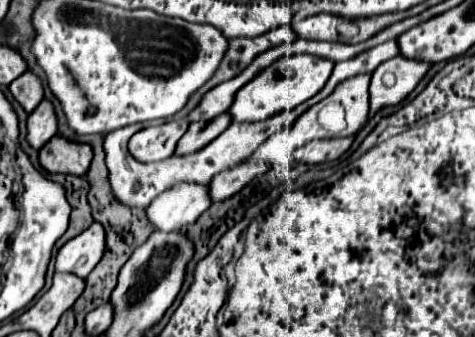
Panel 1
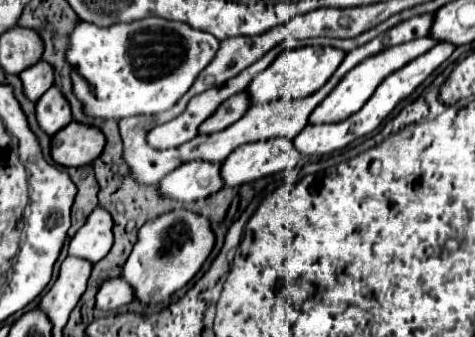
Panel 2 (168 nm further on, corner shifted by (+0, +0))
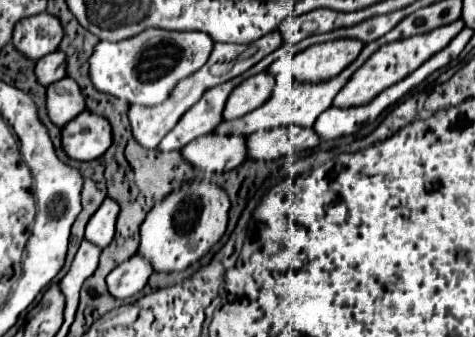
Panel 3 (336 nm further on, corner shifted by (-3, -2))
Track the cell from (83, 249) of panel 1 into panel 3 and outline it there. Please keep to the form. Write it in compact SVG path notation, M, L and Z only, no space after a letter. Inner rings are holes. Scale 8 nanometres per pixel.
M105 198L99 210L89 218L85 228L85 238L101 248L105 248L115 236L115 220L119 214L119 204L113 198Z

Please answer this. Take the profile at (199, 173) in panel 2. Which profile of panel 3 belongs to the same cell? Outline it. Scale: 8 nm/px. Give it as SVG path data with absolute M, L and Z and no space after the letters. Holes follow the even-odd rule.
M209 132L189 142L189 146L183 148L183 156L193 166L201 166L213 172L227 172L245 160L247 156L245 142L247 138L245 136L241 138L241 134L225 136Z

